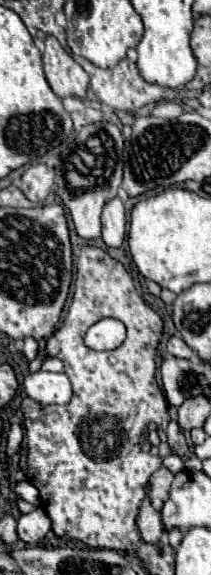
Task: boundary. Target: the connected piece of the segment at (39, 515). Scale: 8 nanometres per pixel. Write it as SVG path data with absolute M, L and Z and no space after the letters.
M36 508L18 518L18 536L26 544L40 542L50 532L50 518L44 508Z

